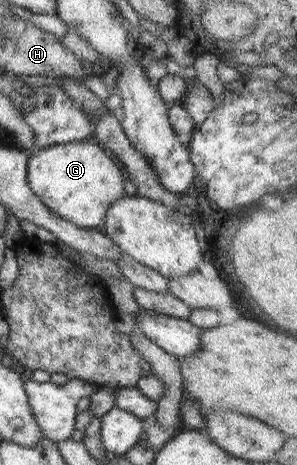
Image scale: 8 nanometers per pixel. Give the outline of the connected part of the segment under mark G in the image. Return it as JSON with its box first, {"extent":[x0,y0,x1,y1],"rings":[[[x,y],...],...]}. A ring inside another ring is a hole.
{"extent":[27,141,127,228],"rings":[[[94,141],[69,142],[65,144],[54,144],[36,150],[28,158],[27,180],[33,194],[36,194],[49,210],[58,214],[61,218],[71,221],[79,228],[91,228],[103,224],[106,211],[113,202],[125,195],[123,191],[127,175],[123,166],[102,145]]]}

